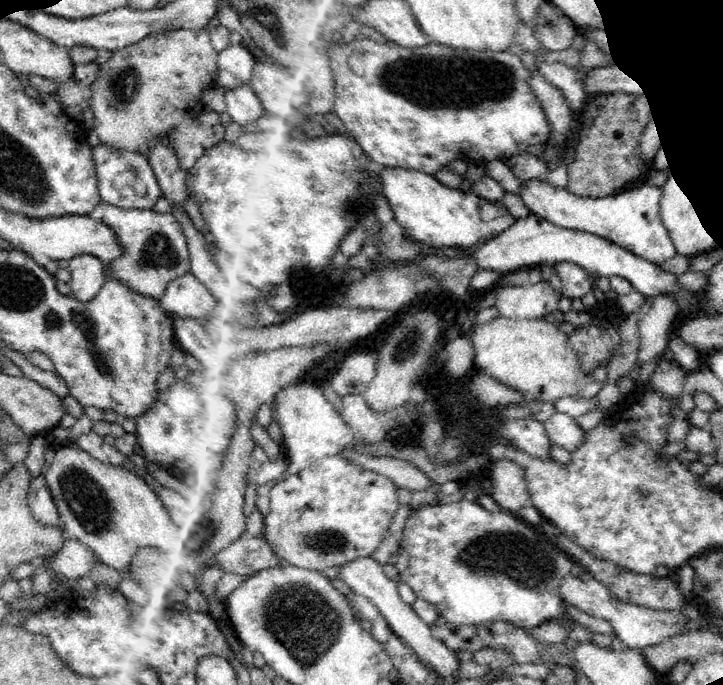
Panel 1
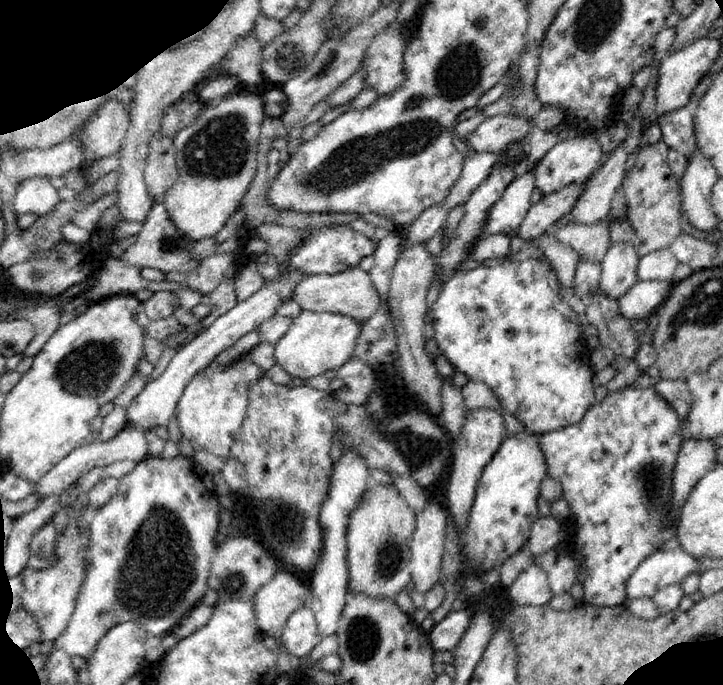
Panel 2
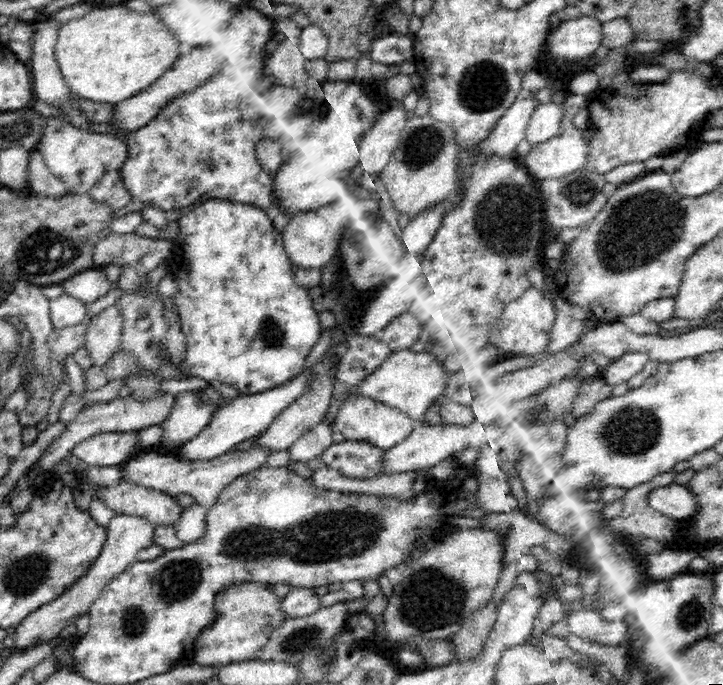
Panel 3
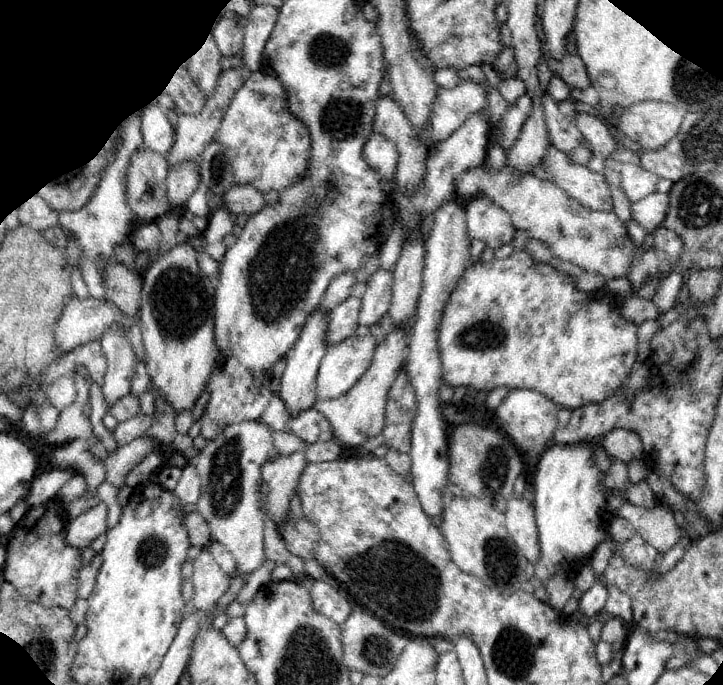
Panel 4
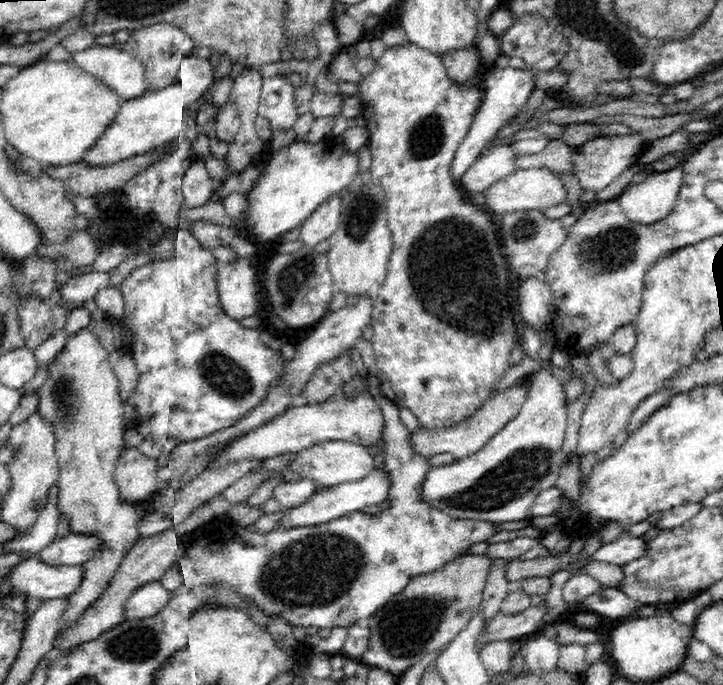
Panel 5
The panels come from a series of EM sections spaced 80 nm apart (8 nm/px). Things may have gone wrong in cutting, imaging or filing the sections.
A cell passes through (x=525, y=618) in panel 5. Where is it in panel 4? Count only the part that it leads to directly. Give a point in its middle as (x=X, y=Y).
(x=120, y=358)

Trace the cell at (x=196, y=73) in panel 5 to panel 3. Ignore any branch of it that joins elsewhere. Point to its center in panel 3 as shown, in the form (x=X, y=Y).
(x=191, y=70)

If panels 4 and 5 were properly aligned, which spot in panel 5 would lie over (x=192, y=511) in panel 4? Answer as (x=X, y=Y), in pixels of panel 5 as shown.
(x=557, y=482)

